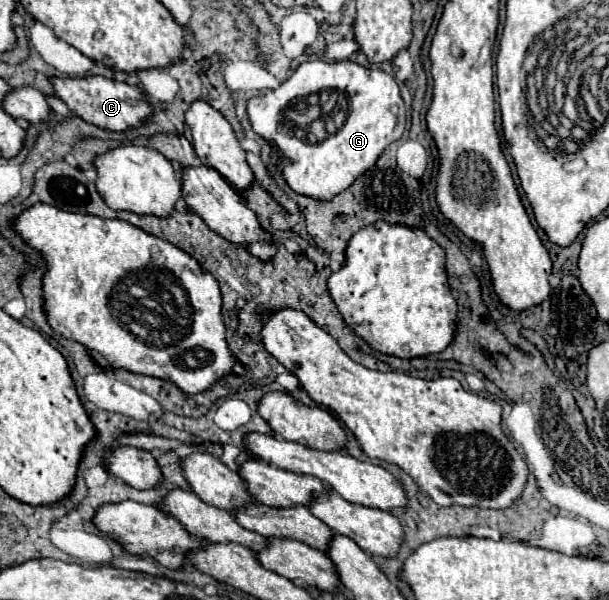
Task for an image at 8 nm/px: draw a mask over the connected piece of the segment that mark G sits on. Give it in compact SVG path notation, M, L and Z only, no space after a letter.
M307 61L281 83L281 87L253 97L247 103L253 131L269 141L285 157L283 177L295 193L313 199L331 199L345 191L359 175L375 165L383 149L401 139L405 129L405 105L395 79L381 69L367 69L353 61Z

